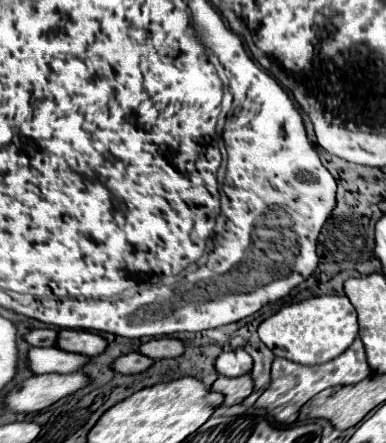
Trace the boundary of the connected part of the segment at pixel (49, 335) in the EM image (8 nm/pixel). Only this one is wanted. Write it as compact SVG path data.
M36 329L26 335L26 341L34 347L54 347L58 341L58 331L54 329Z

